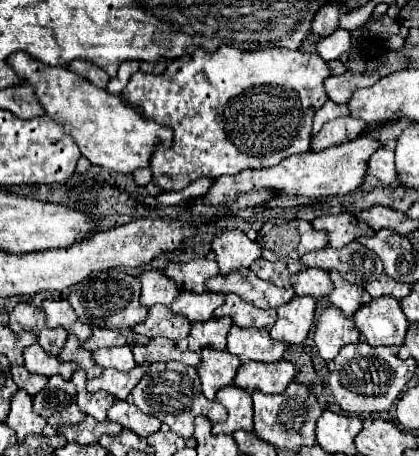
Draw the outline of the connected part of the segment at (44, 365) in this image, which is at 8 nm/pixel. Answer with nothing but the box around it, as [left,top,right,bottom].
[25,343,77,381]

